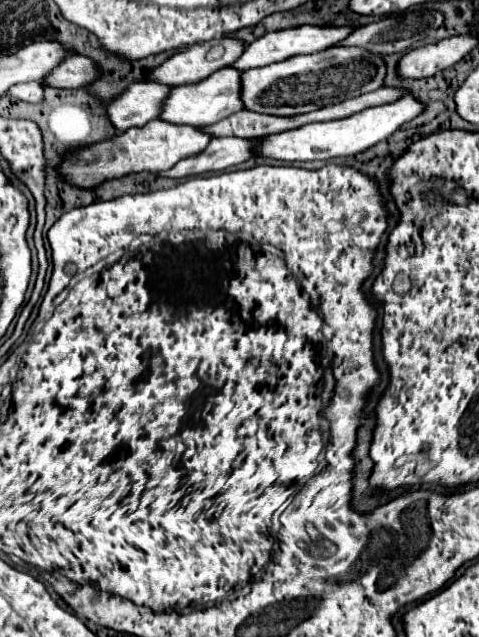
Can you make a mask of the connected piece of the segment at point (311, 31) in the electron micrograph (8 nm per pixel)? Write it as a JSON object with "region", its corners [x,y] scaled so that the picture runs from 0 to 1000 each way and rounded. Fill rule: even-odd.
{"region":[[[637,38],[612,47],[578,47],[578,50],[562,50],[545,60],[537,60],[532,66],[524,66],[511,82],[503,85],[503,91],[486,100],[486,107],[495,110],[520,110],[520,107],[541,107],[541,104],[557,104],[566,97],[587,97],[603,88],[616,85],[653,85],[653,82],[670,82],[678,75],[691,75],[699,69],[708,69],[712,63],[720,63],[741,44],[737,41],[653,41],[653,38]]]}

